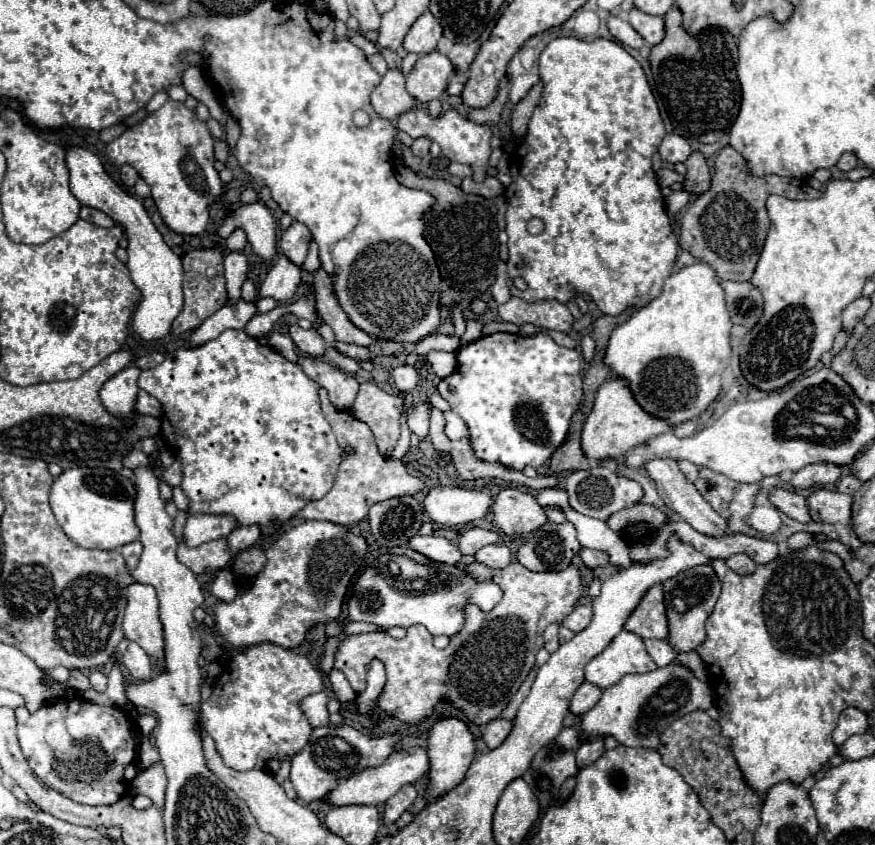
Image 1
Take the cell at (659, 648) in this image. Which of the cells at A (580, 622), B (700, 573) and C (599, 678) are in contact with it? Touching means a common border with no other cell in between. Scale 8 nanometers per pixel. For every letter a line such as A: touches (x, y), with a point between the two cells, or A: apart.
A: apart
B: touches (670, 646)
C: touches (648, 654)

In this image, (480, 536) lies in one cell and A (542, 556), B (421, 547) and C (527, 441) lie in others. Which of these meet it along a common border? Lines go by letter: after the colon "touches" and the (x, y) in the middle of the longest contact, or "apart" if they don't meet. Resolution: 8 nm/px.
A: apart
B: touches (458, 549)
C: apart

